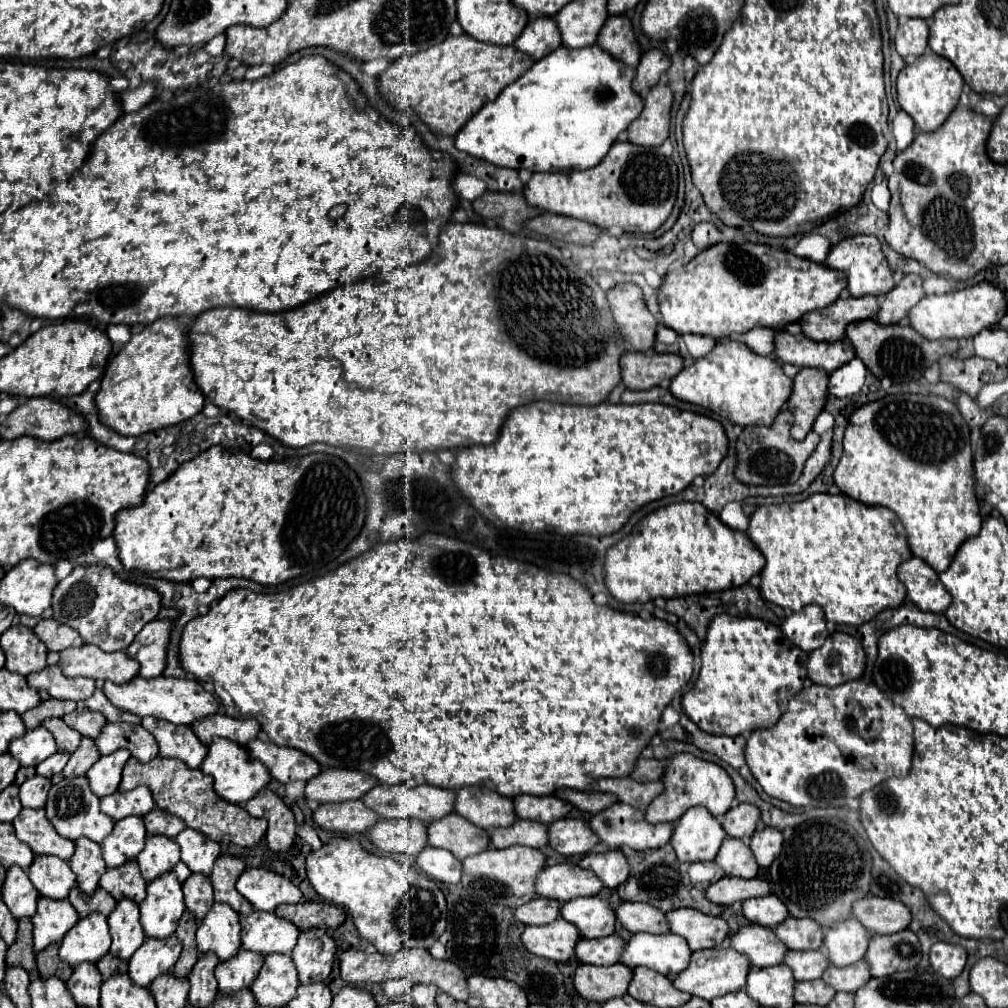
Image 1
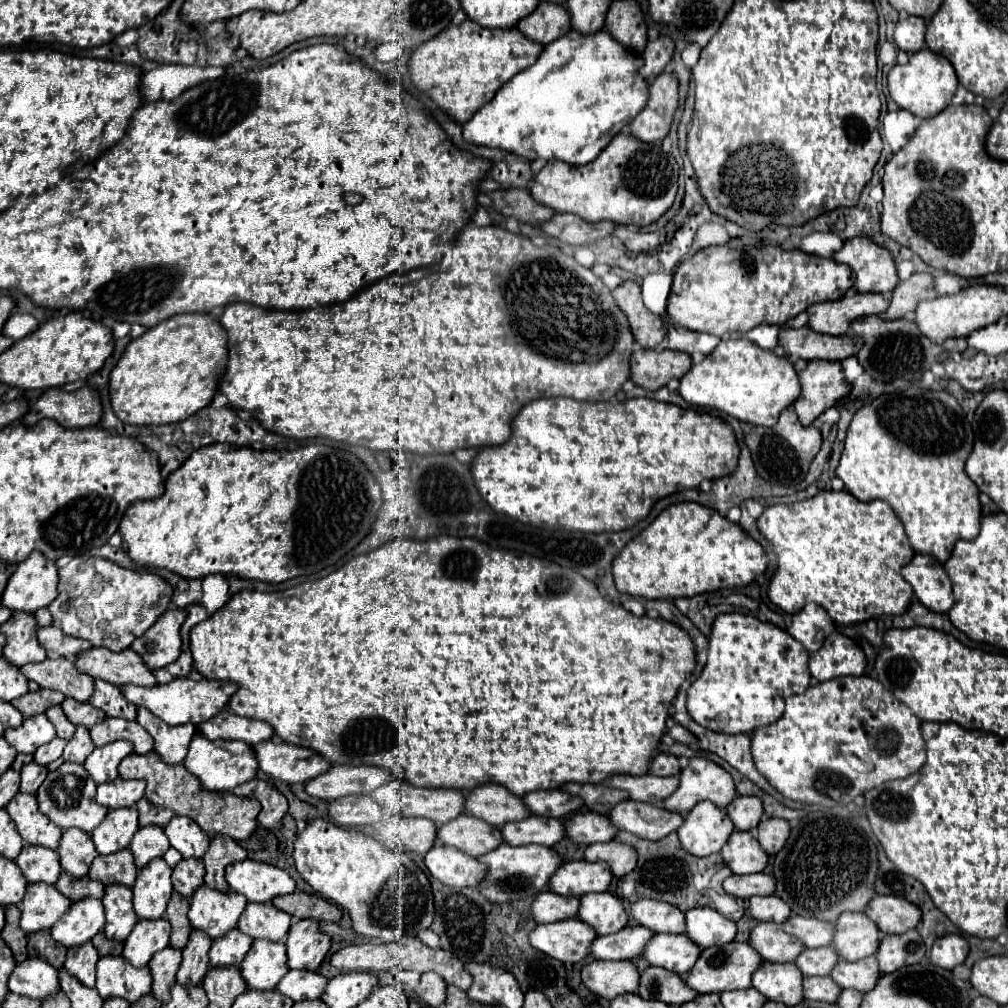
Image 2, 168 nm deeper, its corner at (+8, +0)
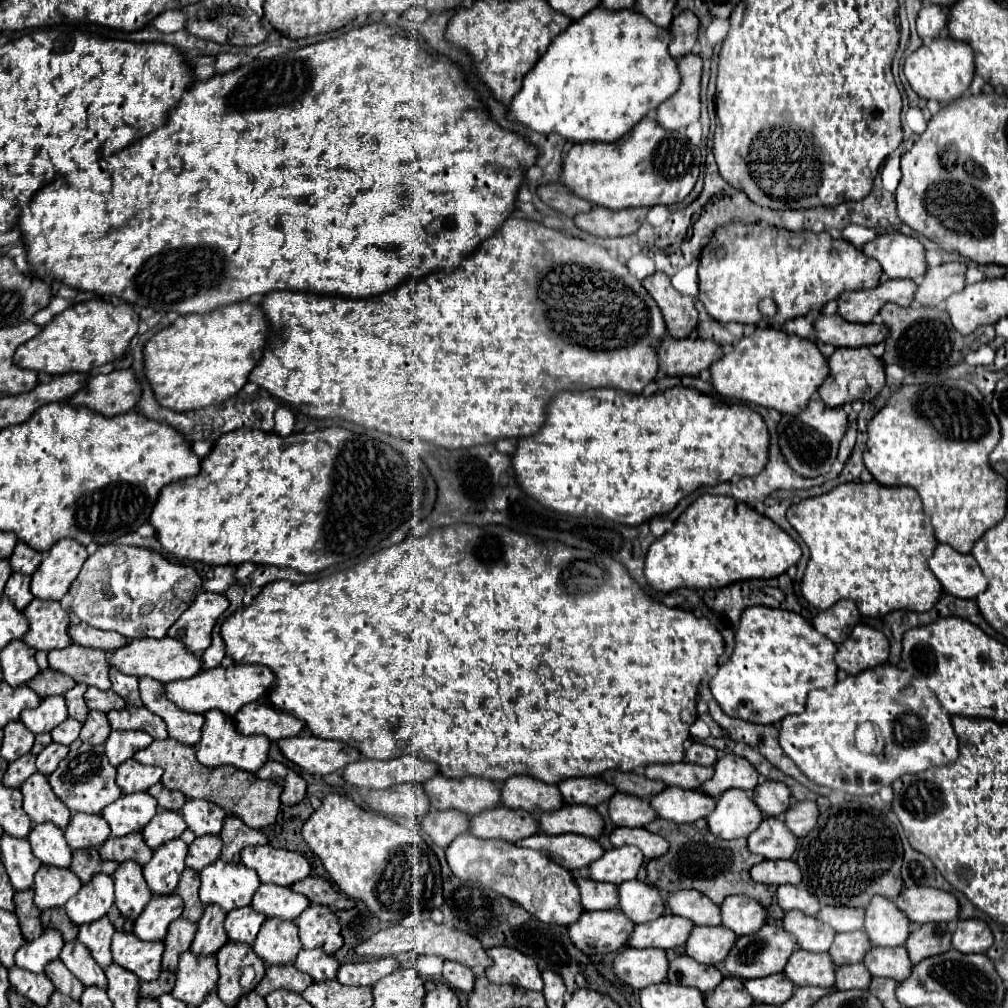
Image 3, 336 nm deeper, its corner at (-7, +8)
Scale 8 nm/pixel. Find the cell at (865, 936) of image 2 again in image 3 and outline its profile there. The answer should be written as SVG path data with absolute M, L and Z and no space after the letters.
M872 897L866 907L864 933L874 947L896 947L904 945L910 933L908 917L894 905L892 899Z

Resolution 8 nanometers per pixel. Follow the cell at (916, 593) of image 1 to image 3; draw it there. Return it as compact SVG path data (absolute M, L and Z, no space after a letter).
M938 545L928 559L930 571L940 581L942 589L960 599L976 599L988 585L984 573L980 571L974 557L960 555L950 545Z

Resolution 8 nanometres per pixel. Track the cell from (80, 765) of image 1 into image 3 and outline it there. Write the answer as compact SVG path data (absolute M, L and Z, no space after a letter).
M90 711L86 723L82 725L80 739L82 739L84 743L92 743L92 745L104 743L104 741L108 739L110 731L112 731L112 729L110 729L110 723L108 723L108 719L106 719L106 713L102 713L102 711Z

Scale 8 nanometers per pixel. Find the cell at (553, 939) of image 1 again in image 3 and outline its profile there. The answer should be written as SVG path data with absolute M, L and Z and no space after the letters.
M584 911L576 923L568 925L570 941L584 953L612 953L626 945L634 923L620 911Z

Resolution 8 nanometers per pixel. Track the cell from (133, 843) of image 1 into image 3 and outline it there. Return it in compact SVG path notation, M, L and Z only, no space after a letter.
M132 793L110 803L102 811L102 817L108 821L112 837L124 837L128 833L142 831L156 813L156 799L152 799L148 793Z

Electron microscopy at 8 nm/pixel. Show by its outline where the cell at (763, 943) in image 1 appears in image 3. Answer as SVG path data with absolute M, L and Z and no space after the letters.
M788 911L782 921L782 927L796 937L796 945L800 949L810 953L828 951L836 937L836 931L832 927L800 911Z

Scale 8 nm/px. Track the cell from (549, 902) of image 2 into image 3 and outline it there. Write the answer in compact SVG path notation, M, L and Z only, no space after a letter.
M576 879L580 895L582 895L582 907L584 911L598 911L598 909L616 909L618 907L618 895L616 885L612 883L598 883L592 879Z

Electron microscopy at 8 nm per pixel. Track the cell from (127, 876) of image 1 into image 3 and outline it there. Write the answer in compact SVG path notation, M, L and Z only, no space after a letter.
M130 833L130 835L118 837L118 839L110 837L100 847L100 857L104 861L116 861L116 863L134 861L144 867L152 859L152 849L144 843L140 833Z

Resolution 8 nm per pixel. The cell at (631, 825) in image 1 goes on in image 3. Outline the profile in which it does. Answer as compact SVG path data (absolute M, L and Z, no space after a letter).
M666 787L650 799L652 809L660 819L672 823L692 823L714 811L714 799L702 791L688 791L680 787Z

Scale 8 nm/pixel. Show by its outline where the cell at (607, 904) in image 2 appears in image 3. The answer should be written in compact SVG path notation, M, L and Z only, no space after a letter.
M636 879L618 885L618 899L618 909L632 923L654 921L664 911L664 899L660 897L660 891Z

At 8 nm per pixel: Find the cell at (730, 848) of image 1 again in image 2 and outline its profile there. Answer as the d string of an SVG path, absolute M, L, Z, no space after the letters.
M735 831L727 845L721 849L725 865L735 875L759 873L767 867L769 855L761 849L757 837L751 831Z

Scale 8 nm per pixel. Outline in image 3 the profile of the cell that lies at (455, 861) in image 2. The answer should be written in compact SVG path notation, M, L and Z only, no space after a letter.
M462 833L446 849L446 861L456 877L472 883L480 881L484 887L494 887L496 893L518 901L528 913L532 913L544 923L570 925L584 911L580 905L578 887L570 871L562 869L560 865L550 861L544 853L538 853L534 849L522 849L512 843L508 845L506 841L494 841L494 839L484 841L474 837L472 833Z

